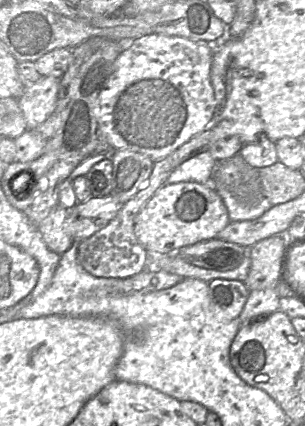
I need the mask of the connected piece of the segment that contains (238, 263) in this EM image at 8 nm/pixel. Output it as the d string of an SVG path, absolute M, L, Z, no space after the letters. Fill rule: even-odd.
M217 238L182 247L177 255L197 267L221 271L226 280L247 279L251 267L251 247Z

